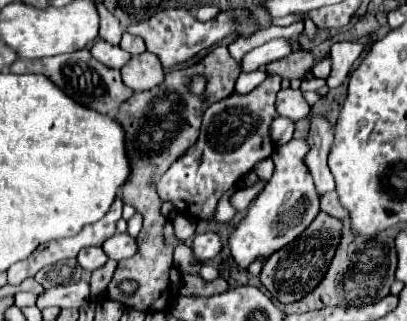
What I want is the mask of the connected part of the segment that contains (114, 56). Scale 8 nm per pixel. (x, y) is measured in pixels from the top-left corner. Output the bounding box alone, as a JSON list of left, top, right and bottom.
[91,39,131,69]

